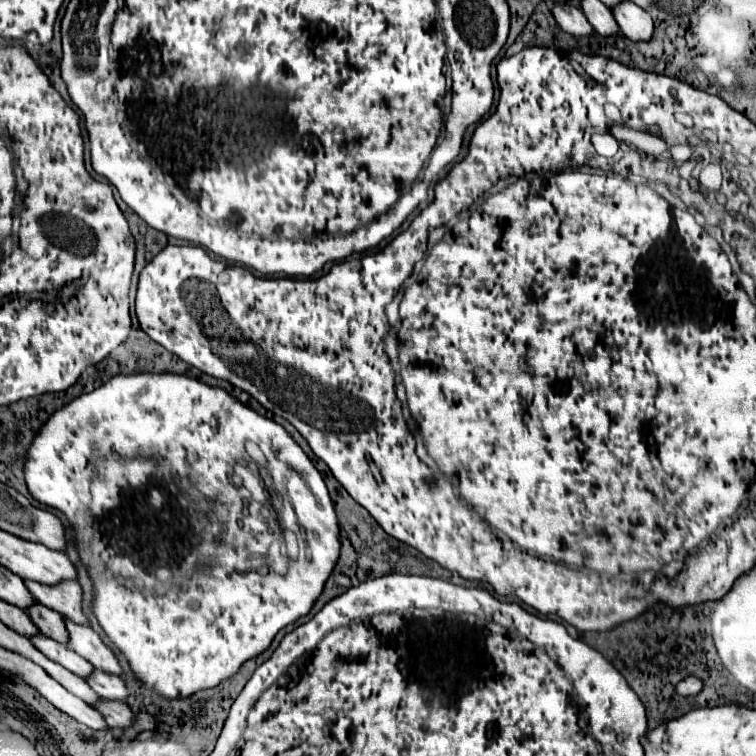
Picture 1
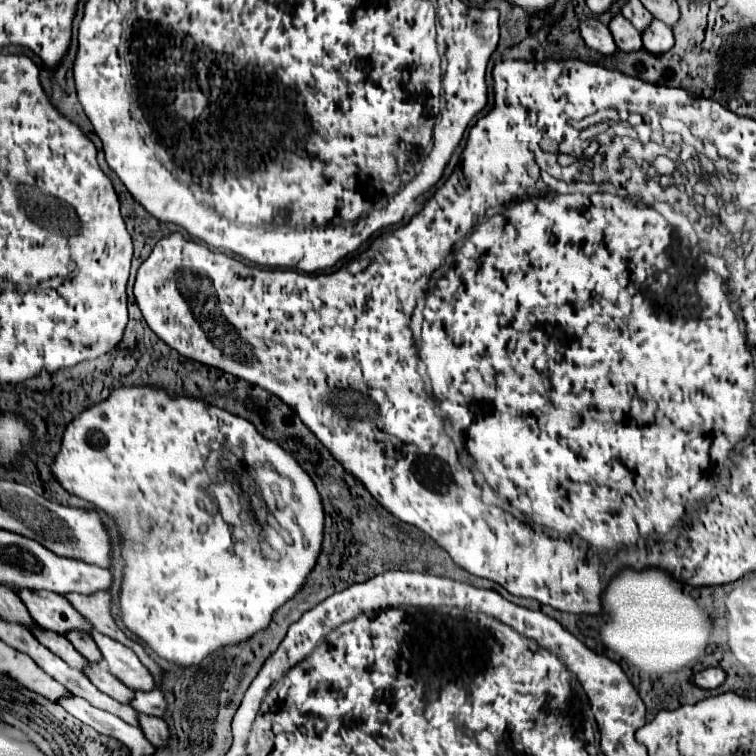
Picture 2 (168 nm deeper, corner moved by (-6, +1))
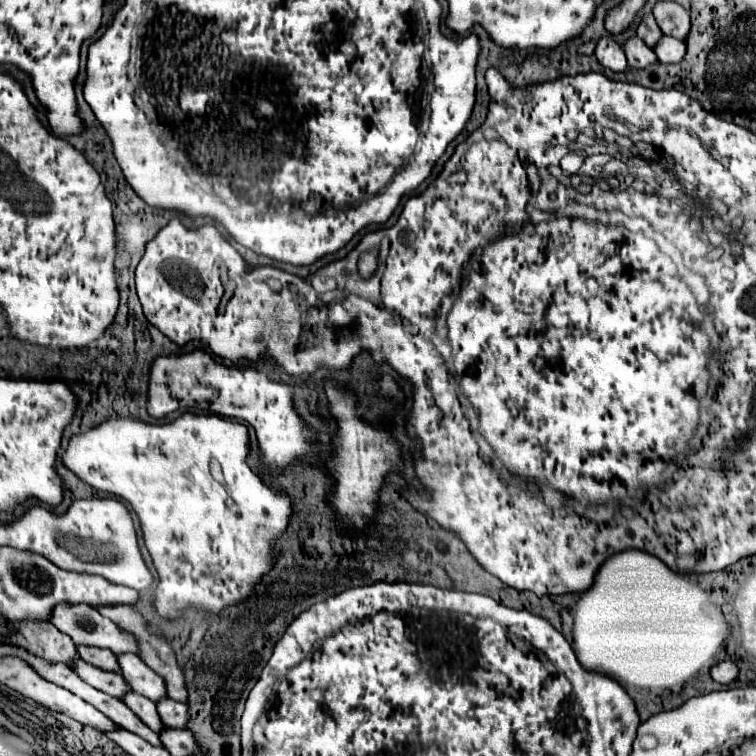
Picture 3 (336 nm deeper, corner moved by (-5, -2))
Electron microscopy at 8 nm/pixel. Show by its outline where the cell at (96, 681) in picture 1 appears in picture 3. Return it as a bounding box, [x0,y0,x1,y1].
[156,697,188,729]

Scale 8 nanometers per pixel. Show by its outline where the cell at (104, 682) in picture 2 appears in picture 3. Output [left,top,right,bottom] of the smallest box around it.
[120,691,162,731]

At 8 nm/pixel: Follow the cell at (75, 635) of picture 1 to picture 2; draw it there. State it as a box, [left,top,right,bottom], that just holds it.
[91,632,155,690]

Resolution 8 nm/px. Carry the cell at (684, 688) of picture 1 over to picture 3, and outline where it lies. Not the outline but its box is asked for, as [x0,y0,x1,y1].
[710,661,738,685]

